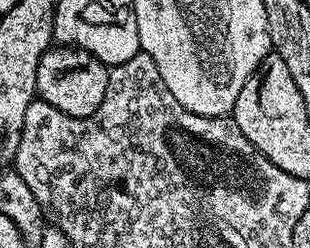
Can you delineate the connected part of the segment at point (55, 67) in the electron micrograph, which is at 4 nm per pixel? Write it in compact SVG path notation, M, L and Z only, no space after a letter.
M49 47L38 62L37 97L62 110L62 114L70 114L74 118L89 116L98 110L98 106L102 106L102 98L106 98L109 71L109 65L91 56L84 48Z

